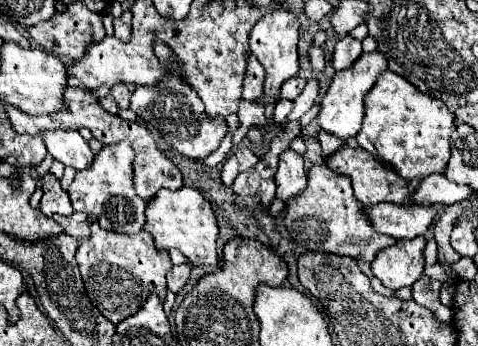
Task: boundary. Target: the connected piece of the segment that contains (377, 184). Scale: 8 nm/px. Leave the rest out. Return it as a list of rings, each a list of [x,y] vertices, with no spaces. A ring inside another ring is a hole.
[[[343,145],[343,147],[337,149],[335,155],[327,157],[325,163],[327,163],[333,171],[339,171],[339,173],[351,177],[355,197],[357,197],[365,207],[371,207],[371,205],[383,203],[383,201],[389,201],[389,203],[395,203],[395,205],[413,205],[411,197],[413,197],[415,189],[417,189],[419,183],[421,183],[421,179],[401,179],[401,175],[397,175],[391,167],[385,167],[383,163],[379,163],[369,151],[365,151],[365,149],[361,149],[361,147],[351,149],[351,147]]]

